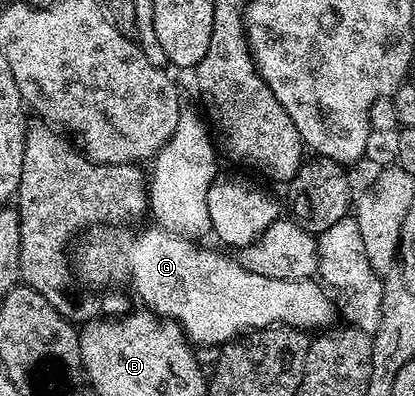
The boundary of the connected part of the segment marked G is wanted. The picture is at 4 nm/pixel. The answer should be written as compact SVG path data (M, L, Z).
M91 227L85 230L81 238L82 246L78 249L78 261L76 257L77 272L79 269L94 285L122 285L127 281L134 288L135 295L143 301L139 301L143 306L149 307L159 317L181 325L187 338L198 347L221 347L239 335L245 335L255 329L268 329L275 323L290 325L303 331L322 331L335 324L335 302L317 280L268 279L264 275L248 271L239 260L229 261L222 253L201 249L194 242L197 240L189 236L169 233L161 227L153 228L142 229L139 233L134 227Z

